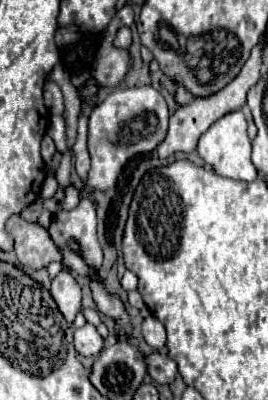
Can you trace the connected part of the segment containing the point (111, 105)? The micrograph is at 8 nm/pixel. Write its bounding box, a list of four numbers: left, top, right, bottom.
[86,85,170,191]

